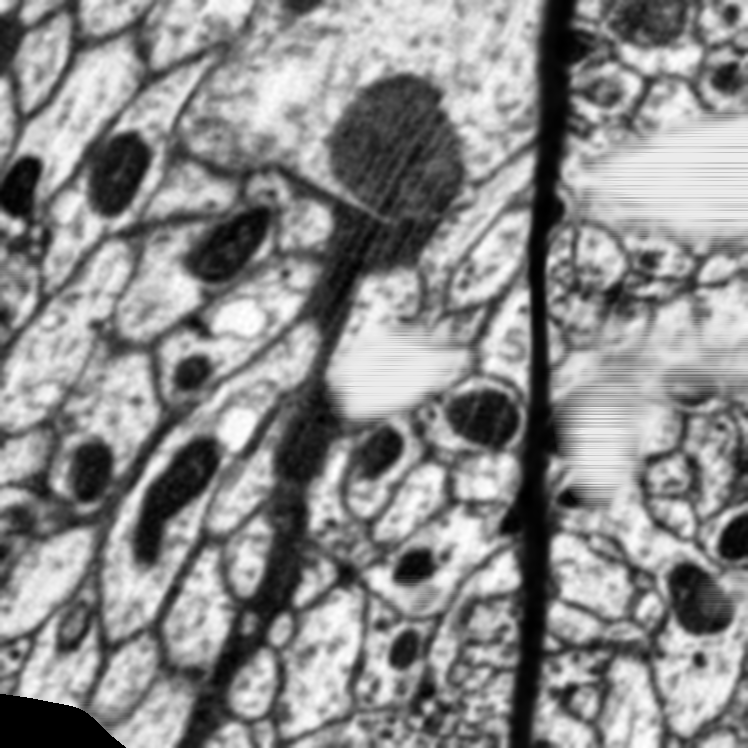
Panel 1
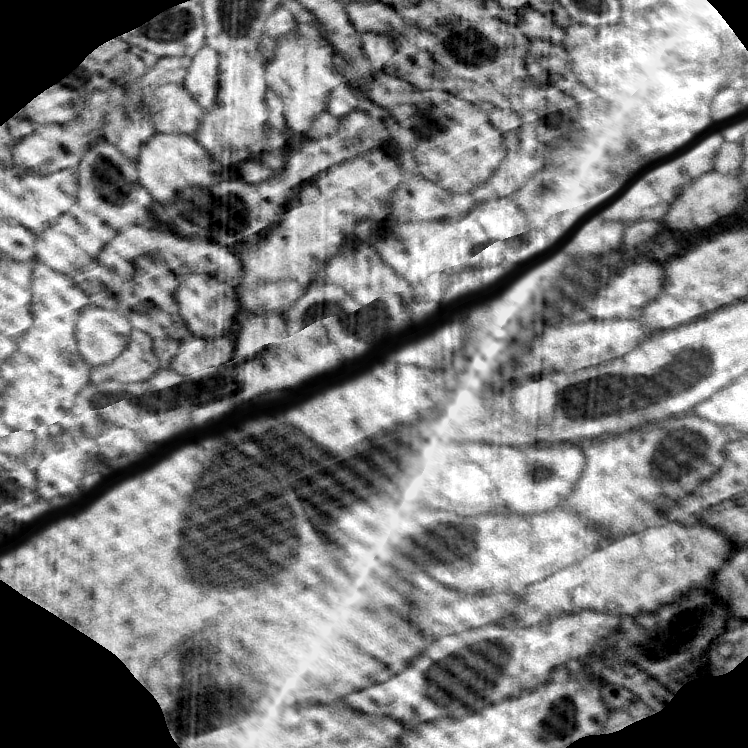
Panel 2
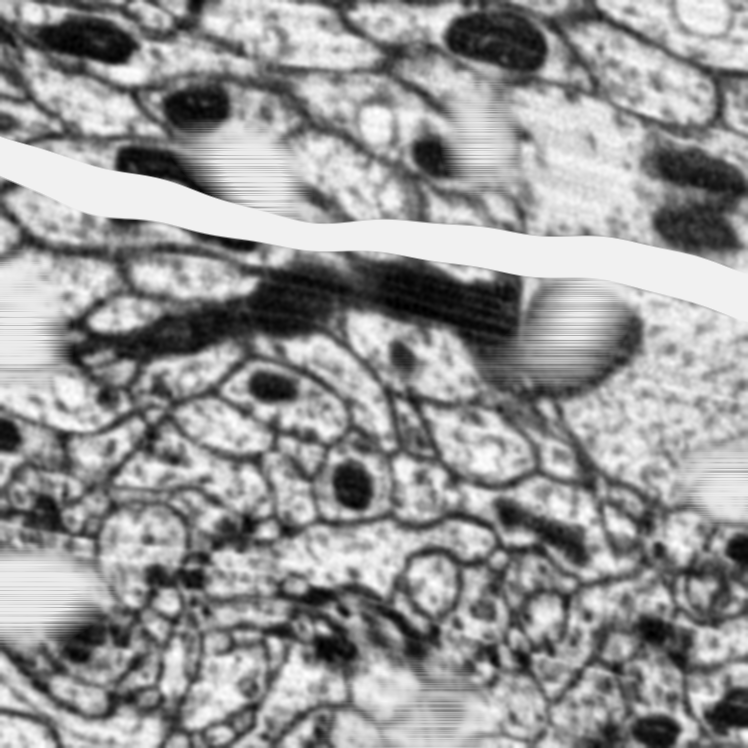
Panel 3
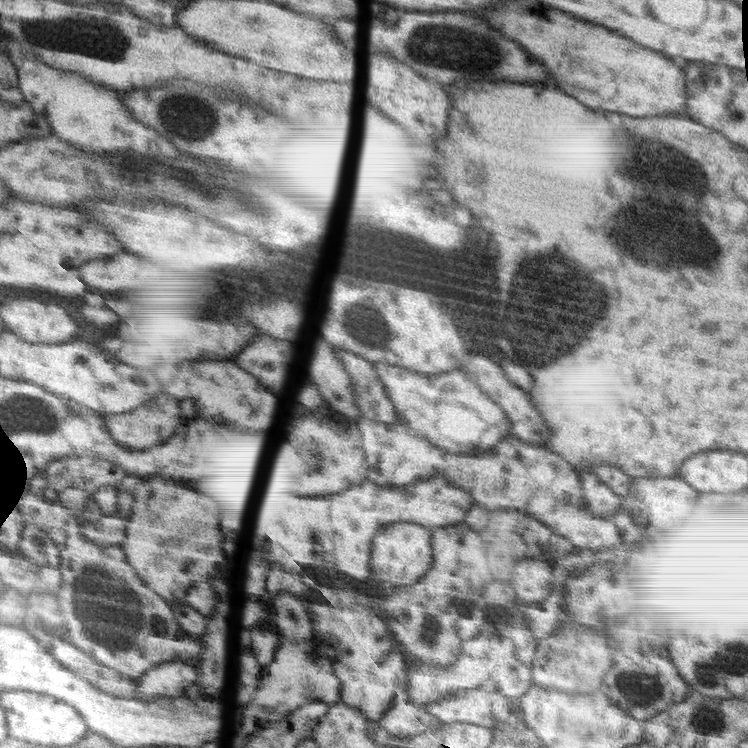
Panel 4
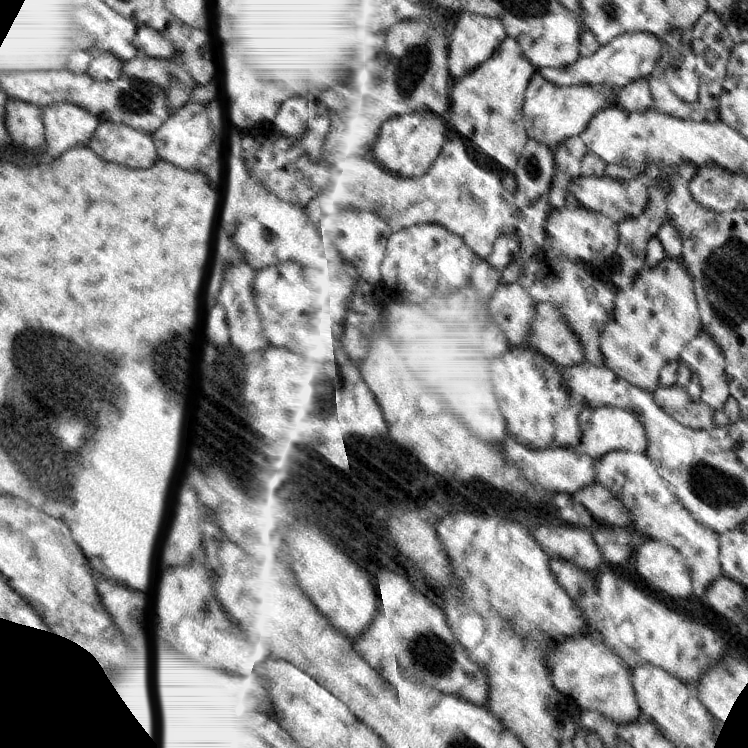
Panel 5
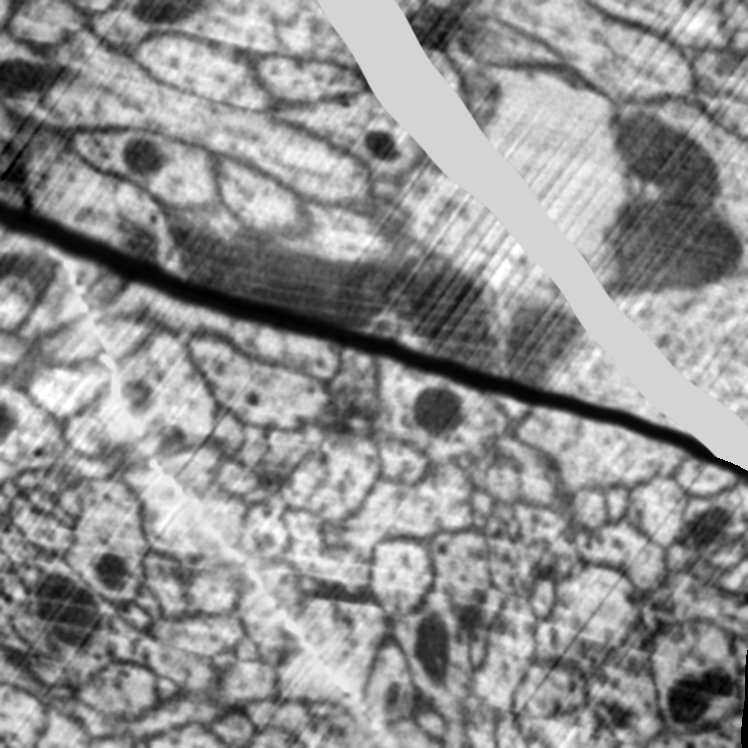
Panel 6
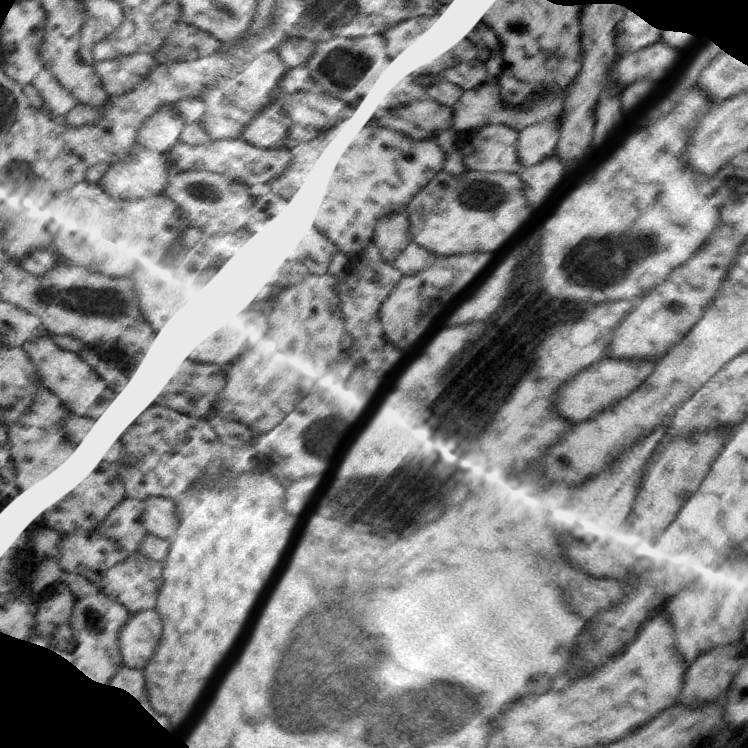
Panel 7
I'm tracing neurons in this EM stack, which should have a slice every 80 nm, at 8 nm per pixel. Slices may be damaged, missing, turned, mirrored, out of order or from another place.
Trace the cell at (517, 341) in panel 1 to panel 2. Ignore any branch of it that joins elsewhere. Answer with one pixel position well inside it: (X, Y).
(158, 407)

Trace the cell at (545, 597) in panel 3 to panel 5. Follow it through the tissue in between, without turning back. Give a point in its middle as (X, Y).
(292, 119)

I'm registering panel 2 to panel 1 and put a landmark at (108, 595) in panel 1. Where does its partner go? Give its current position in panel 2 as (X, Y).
(741, 357)

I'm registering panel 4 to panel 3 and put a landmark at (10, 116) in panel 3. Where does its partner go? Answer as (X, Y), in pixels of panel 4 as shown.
(4, 117)

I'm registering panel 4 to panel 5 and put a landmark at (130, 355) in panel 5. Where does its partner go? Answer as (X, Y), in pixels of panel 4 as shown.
(608, 286)

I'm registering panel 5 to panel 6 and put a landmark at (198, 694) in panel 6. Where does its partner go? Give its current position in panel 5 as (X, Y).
(658, 147)

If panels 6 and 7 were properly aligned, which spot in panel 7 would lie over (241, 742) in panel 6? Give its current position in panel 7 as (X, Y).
(110, 74)

